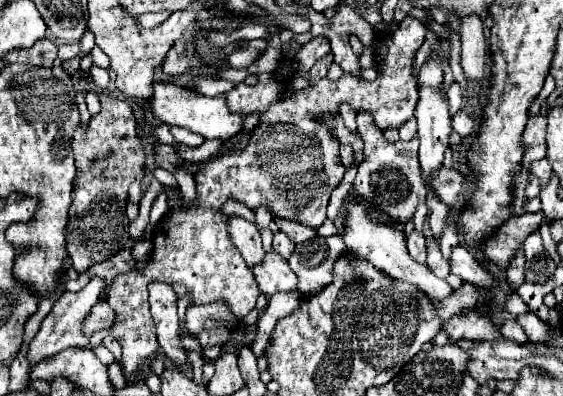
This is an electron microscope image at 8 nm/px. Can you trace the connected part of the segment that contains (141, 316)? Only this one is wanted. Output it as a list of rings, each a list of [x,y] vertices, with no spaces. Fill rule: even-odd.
[[[406,16],[398,24],[396,30],[376,34],[376,58],[380,60],[382,68],[378,70],[378,76],[372,82],[364,80],[360,76],[344,74],[340,80],[322,78],[320,82],[308,84],[306,88],[302,88],[298,92],[290,92],[290,80],[296,74],[296,62],[294,62],[294,58],[288,56],[278,62],[278,68],[274,72],[260,72],[258,82],[254,86],[236,84],[230,92],[224,94],[230,112],[244,112],[244,114],[258,114],[260,116],[260,122],[250,132],[250,140],[248,140],[246,148],[228,150],[226,154],[222,154],[218,158],[208,158],[208,160],[200,162],[198,172],[194,174],[196,194],[198,194],[194,206],[170,208],[152,232],[154,248],[148,256],[146,266],[142,270],[132,268],[124,274],[118,274],[114,278],[114,282],[108,286],[106,302],[112,306],[114,316],[116,316],[110,336],[114,340],[118,340],[122,346],[122,366],[124,366],[122,372],[124,372],[126,380],[134,380],[136,374],[142,374],[142,368],[148,366],[160,352],[156,328],[154,328],[154,322],[150,322],[150,314],[148,314],[148,300],[146,300],[148,298],[148,284],[152,284],[152,282],[184,284],[188,294],[192,296],[192,304],[224,302],[230,308],[230,312],[236,316],[236,320],[242,320],[254,308],[256,298],[260,296],[260,290],[258,290],[258,284],[252,276],[252,270],[246,266],[244,258],[240,256],[240,250],[232,244],[232,240],[228,240],[230,216],[220,212],[222,204],[228,200],[236,200],[236,202],[246,204],[250,210],[266,206],[272,216],[294,220],[294,222],[300,222],[310,228],[320,228],[322,222],[326,220],[326,206],[328,206],[330,194],[338,188],[338,184],[342,182],[342,176],[346,172],[346,168],[342,168],[340,154],[338,154],[340,142],[332,134],[326,114],[330,114],[334,118],[340,114],[340,104],[350,104],[354,112],[360,112],[360,110],[368,112],[380,130],[400,128],[406,120],[410,120],[414,116],[419,100],[417,82],[413,76],[410,76],[410,68],[412,68],[414,52],[420,48],[422,40],[424,40],[424,24],[412,16]],[[280,114],[288,114],[288,124],[274,122],[274,120],[284,120]],[[266,160],[288,160],[288,168],[280,166],[278,170],[266,172]]]

